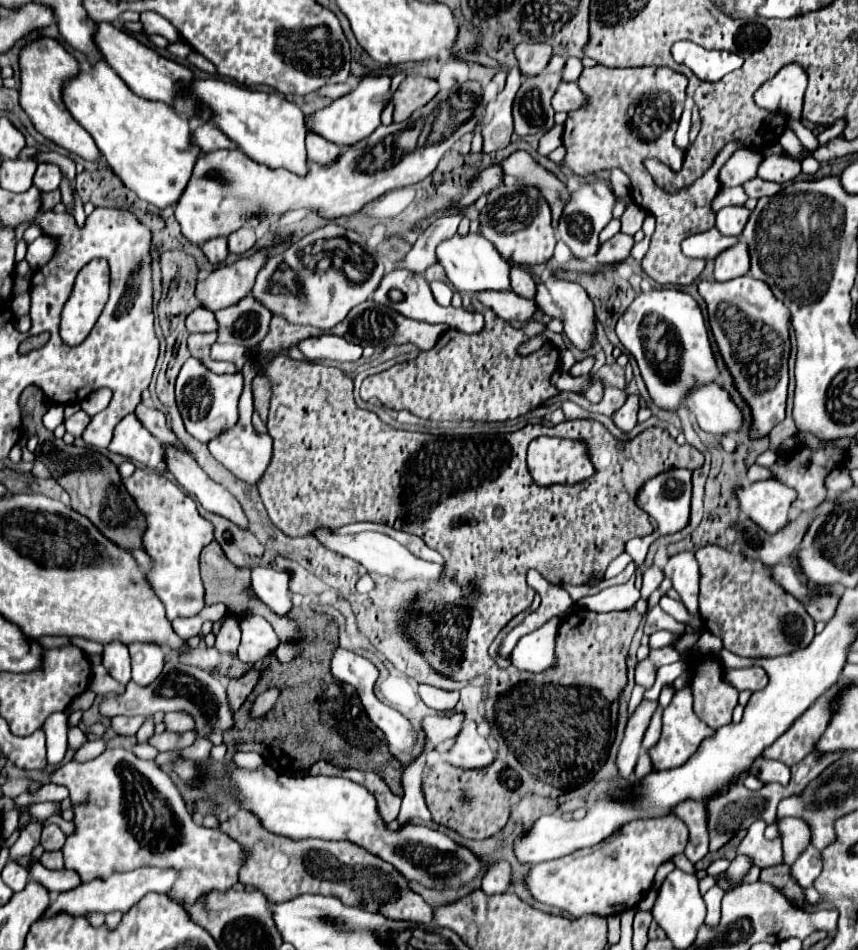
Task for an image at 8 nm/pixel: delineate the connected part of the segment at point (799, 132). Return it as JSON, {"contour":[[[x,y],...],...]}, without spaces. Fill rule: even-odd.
{"contour":[[[792,120],[792,122],[788,122],[788,126],[792,128],[792,132],[802,140],[802,144],[806,146],[806,148],[810,148],[810,150],[816,150],[818,148],[818,142],[816,142],[816,136],[800,122],[800,120]]]}

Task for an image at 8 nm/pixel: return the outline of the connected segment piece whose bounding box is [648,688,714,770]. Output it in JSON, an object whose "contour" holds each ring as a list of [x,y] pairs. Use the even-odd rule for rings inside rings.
{"contour":[[[682,688],[674,694],[672,702],[664,708],[664,716],[662,716],[662,734],[658,744],[654,744],[648,750],[648,756],[652,760],[654,770],[670,770],[670,768],[678,768],[682,764],[686,764],[686,760],[694,754],[694,750],[700,746],[702,740],[714,736],[714,730],[708,728],[692,710],[692,698],[676,698],[676,696],[690,696],[690,690]]]}

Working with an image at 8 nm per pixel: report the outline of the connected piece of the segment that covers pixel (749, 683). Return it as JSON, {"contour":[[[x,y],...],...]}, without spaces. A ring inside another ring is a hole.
{"contour":[[[752,666],[752,668],[742,668],[742,670],[726,670],[724,680],[734,684],[738,690],[750,690],[760,692],[768,684],[768,675],[762,666]]]}

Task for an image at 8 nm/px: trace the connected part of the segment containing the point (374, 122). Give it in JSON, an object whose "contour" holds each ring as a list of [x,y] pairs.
{"contour":[[[382,74],[382,76],[364,76],[352,92],[334,100],[328,108],[306,116],[306,128],[322,134],[326,140],[330,140],[338,146],[352,146],[354,142],[360,142],[362,138],[370,136],[382,124],[380,114],[392,98],[390,82],[392,82],[392,78],[386,76],[386,74]]]}

